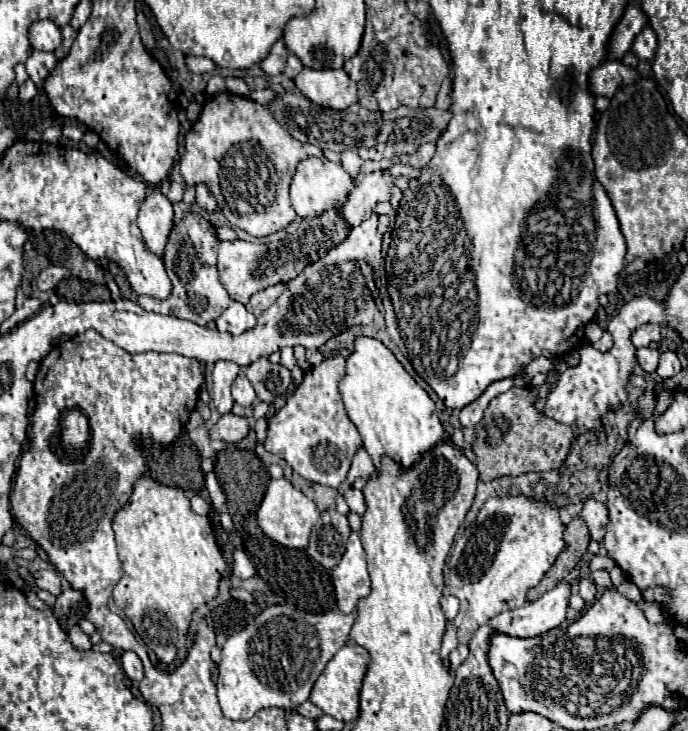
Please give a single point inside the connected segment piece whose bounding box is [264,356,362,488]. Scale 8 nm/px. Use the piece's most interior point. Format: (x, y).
(313, 433)

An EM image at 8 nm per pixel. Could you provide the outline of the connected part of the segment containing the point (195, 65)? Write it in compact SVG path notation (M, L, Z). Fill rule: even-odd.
M188 56L186 58L186 66L196 72L196 74L202 74L202 72L216 72L218 66L210 60L210 58L198 58L198 56Z

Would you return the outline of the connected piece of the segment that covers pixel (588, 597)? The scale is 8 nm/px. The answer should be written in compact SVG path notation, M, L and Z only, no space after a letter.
M580 578L578 586L580 586L578 592L580 592L580 596L586 600L586 604L588 604L588 606L594 604L594 600L596 600L596 586L594 586L594 582L588 580L588 578Z

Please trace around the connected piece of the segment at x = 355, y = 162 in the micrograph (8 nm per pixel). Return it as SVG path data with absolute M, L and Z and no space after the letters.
M342 152L342 166L352 178L356 178L362 166L362 158L358 158L358 154L354 152Z

